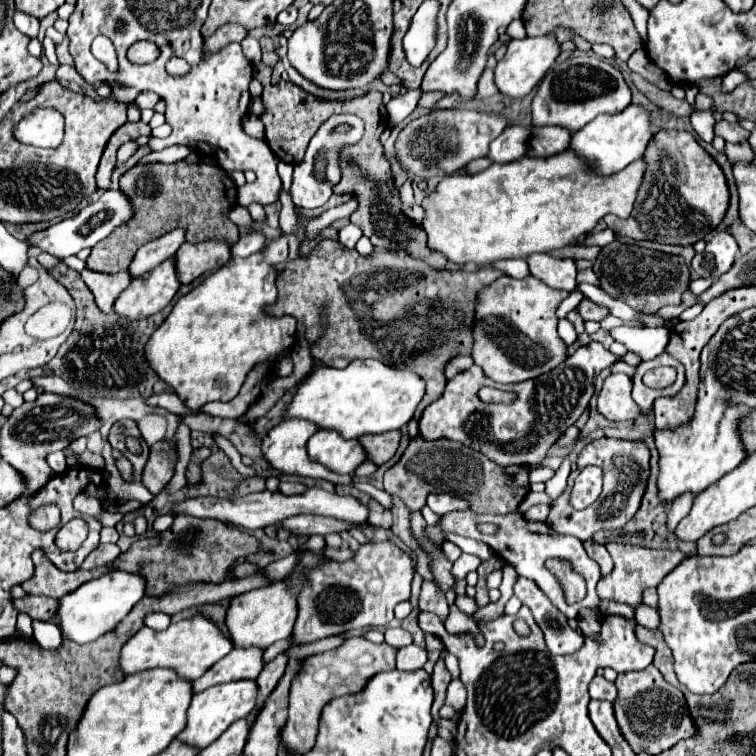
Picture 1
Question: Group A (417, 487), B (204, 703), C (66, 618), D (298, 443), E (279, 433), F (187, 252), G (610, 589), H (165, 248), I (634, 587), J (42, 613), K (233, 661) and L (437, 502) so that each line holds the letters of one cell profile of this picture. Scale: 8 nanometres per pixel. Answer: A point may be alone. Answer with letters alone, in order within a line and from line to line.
A
B
C
D E
F
G I
H
J
K
L

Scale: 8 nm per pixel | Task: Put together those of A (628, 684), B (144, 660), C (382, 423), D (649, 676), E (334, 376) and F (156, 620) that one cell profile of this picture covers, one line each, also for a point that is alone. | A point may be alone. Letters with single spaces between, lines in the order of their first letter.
A D
B
C E
F

